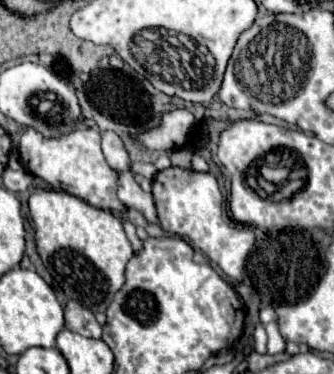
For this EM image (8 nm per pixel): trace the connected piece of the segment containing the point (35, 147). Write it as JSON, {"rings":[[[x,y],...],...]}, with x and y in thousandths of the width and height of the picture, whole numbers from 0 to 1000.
{"rings":[[[78,342],[60,364],[54,401],[60,401],[60,422],[72,444],[102,471],[126,476],[150,503],[174,503],[204,519],[222,519],[287,556],[359,567],[377,556],[347,524],[359,465],[323,444],[299,396],[299,374],[305,369],[293,348],[275,348],[275,342],[228,342],[168,369],[138,369],[114,348]]]}

